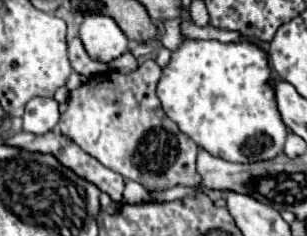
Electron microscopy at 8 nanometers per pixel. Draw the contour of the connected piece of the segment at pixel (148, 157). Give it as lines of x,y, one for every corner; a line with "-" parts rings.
148,60
130,74
110,70
90,78
70,92
68,108
60,116
58,128
106,168
122,174
124,180
142,184
148,192
162,192
174,186
200,188
202,176
196,170
198,146
162,110
156,96
160,76
162,68

